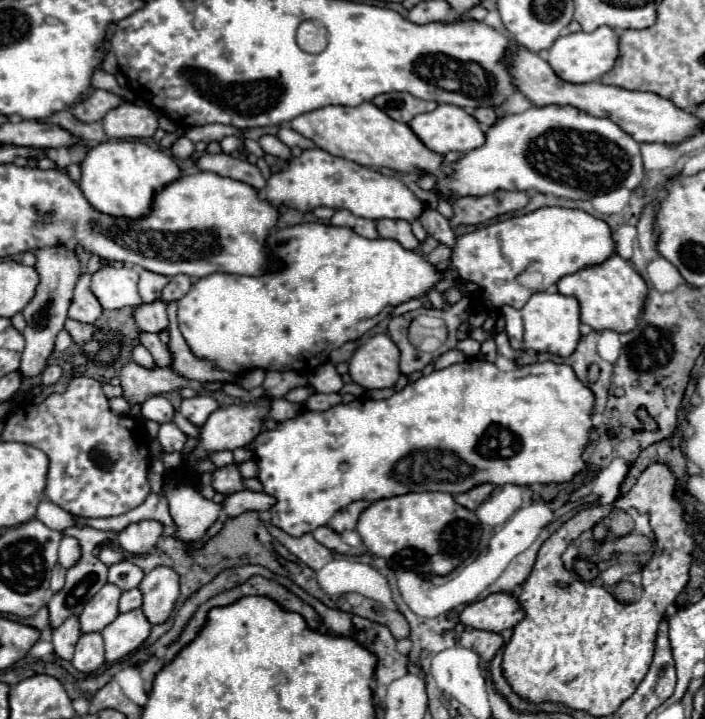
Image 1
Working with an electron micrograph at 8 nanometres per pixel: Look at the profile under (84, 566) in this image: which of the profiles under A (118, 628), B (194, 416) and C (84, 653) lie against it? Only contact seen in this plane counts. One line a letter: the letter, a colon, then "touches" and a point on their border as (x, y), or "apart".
A: apart
B: apart
C: apart

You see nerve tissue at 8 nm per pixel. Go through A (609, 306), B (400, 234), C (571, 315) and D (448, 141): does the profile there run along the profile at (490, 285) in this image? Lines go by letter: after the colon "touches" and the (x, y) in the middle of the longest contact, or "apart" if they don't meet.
A: touches (586, 268)
B: apart
C: touches (524, 304)
D: apart

